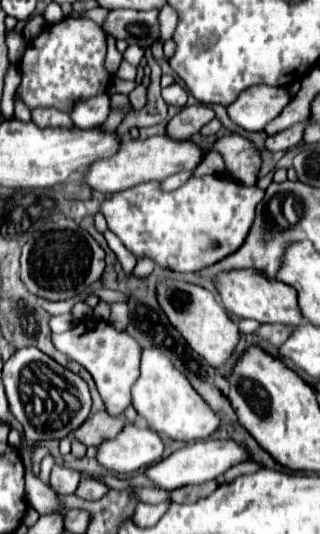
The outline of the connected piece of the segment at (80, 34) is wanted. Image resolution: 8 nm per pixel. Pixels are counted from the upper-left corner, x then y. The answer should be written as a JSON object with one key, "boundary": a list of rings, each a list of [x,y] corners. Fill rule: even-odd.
{"boundary":[[[66,17],[56,25],[44,27],[44,31],[28,45],[22,61],[22,83],[16,95],[30,107],[56,107],[70,111],[74,101],[104,93],[110,75],[104,69],[106,35],[102,27],[86,17]]]}

